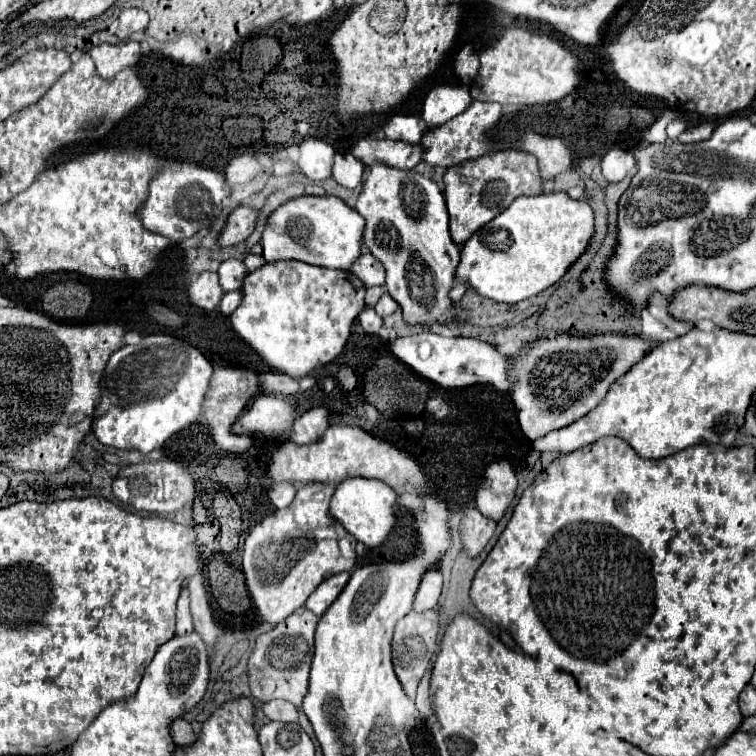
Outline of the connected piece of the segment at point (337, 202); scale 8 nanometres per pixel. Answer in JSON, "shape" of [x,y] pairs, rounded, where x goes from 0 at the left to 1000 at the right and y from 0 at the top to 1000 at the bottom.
{"shape":[[[399,258],[394,263],[384,263],[357,284],[352,306],[347,311],[349,343],[392,343],[410,351],[463,358],[466,348],[476,337],[479,311],[481,290],[474,284],[471,276],[460,274],[452,263]]]}

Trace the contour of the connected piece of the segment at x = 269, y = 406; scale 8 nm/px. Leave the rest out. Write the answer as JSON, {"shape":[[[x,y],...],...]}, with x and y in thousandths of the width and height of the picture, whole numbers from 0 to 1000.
{"shape":[[[347,522],[333,533],[333,538],[323,549],[317,549],[317,554],[313,554],[307,565],[307,571],[313,575],[357,575],[362,570],[378,573],[386,565],[389,554],[392,549],[384,533],[368,525]]]}

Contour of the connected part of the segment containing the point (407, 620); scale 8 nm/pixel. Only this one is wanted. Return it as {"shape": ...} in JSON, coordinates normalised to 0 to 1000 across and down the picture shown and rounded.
{"shape":[[[542,808],[534,819],[526,821],[519,843],[519,880],[521,890],[534,911],[534,917],[548,925],[553,901],[558,898],[566,874],[577,864],[577,840],[579,840],[579,811],[563,808],[563,811],[548,811]]]}

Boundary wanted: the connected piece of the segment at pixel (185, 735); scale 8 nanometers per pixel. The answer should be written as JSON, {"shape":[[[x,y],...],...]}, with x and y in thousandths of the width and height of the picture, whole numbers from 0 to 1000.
{"shape":[[[233,951],[233,954],[228,956],[228,978],[230,978],[230,983],[238,985],[238,988],[243,988],[243,985],[251,988],[251,985],[259,980],[259,970],[254,967],[254,962],[251,962],[249,954]]]}

